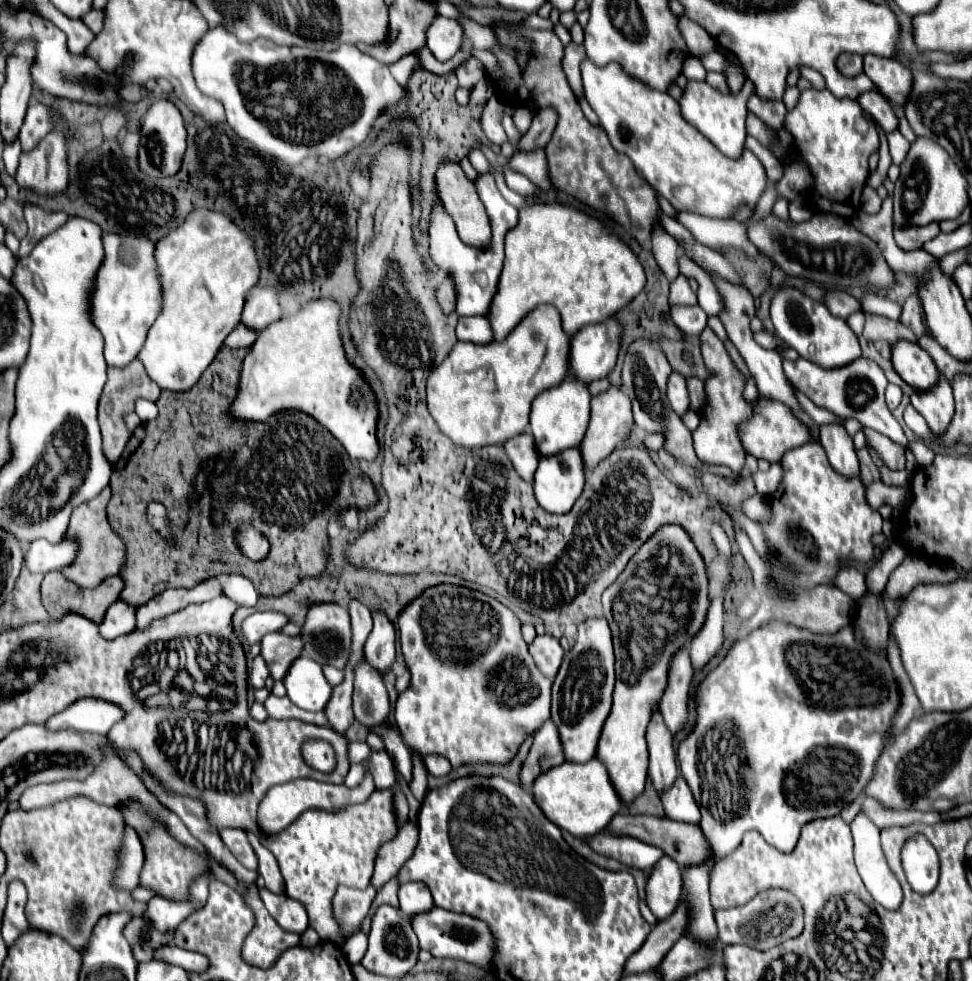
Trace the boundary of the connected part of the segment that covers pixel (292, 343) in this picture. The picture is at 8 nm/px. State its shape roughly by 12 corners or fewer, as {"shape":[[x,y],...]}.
{"shape":[[338,302],[264,328],[230,414],[304,410],[352,460],[378,456],[378,400],[346,358]]}

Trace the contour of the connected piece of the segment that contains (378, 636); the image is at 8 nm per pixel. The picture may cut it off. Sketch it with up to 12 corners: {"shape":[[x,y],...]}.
{"shape":[[374,614],[366,640],[366,662],[382,676],[396,654],[394,624]]}

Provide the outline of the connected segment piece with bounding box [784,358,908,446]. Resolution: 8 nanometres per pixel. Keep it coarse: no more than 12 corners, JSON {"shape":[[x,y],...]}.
{"shape":[[860,358],[844,370],[784,362],[816,406],[908,444],[884,402],[888,380]]}

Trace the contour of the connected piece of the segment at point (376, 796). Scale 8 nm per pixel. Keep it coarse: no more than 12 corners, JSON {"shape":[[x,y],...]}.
{"shape":[[392,790],[308,810],[274,842],[286,894],[322,942],[348,938],[338,886],[364,890],[398,834]]}

